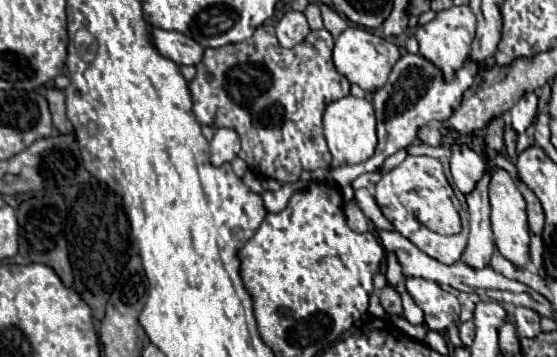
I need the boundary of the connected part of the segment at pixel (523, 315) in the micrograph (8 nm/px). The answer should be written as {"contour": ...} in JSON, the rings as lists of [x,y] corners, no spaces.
{"contour":[[[515,306],[511,310],[511,318],[515,320],[515,330],[519,336],[533,338],[533,336],[537,336],[537,332],[541,332],[541,328],[539,328],[541,316],[537,316],[537,312],[533,312],[531,308]]]}

